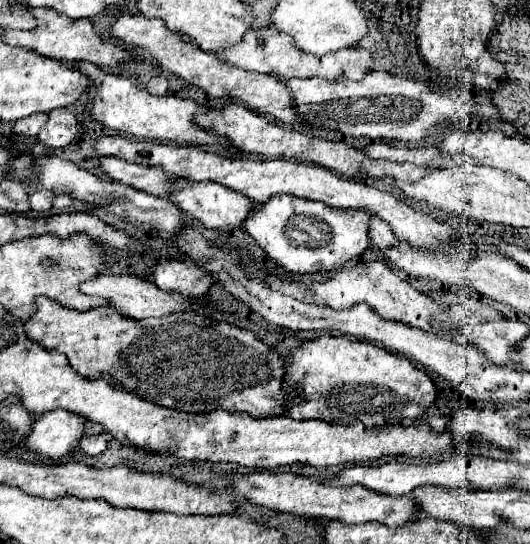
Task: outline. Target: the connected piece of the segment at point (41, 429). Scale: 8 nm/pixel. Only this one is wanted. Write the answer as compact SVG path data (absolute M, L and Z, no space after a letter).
M56 409L48 415L40 415L22 443L48 459L60 459L78 445L80 437L84 435L86 421L88 419L82 415L72 415L70 411Z

